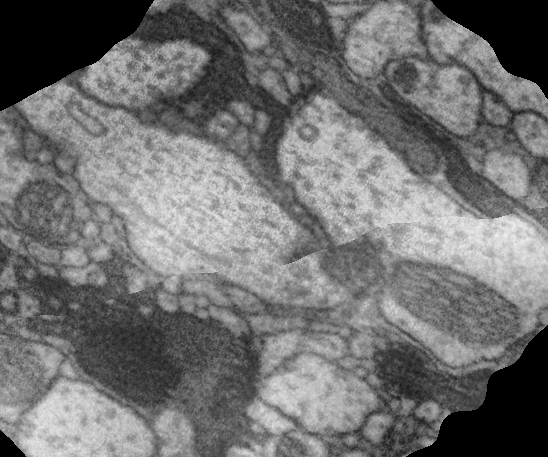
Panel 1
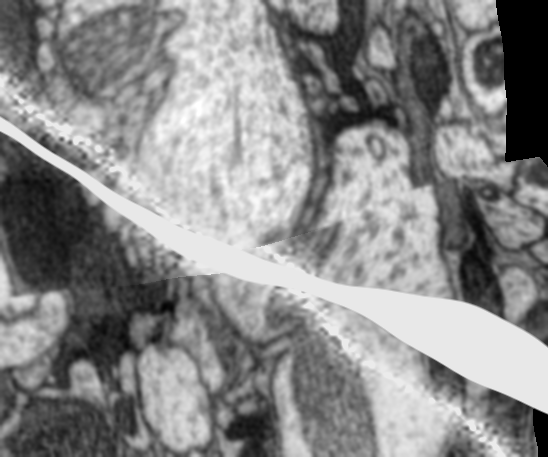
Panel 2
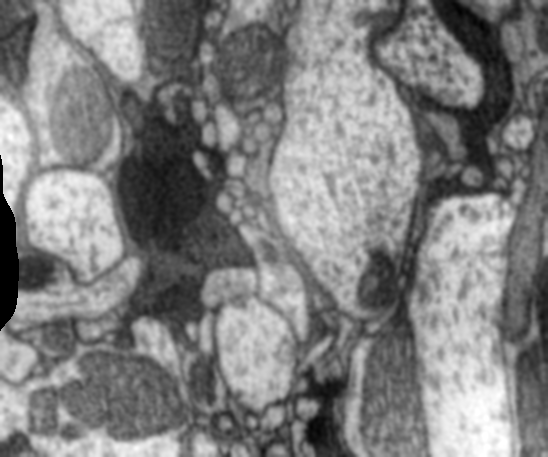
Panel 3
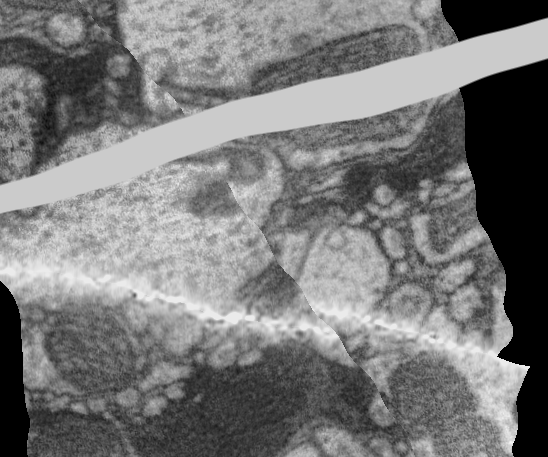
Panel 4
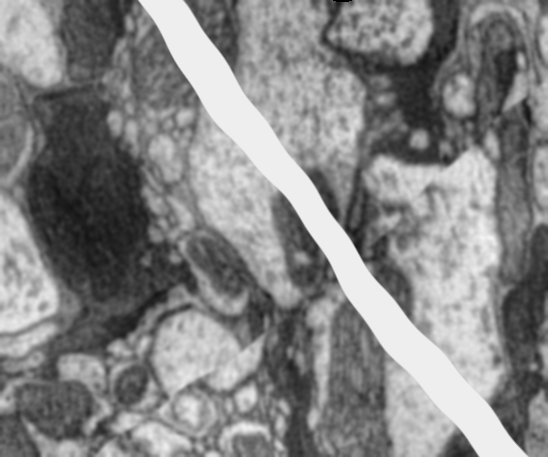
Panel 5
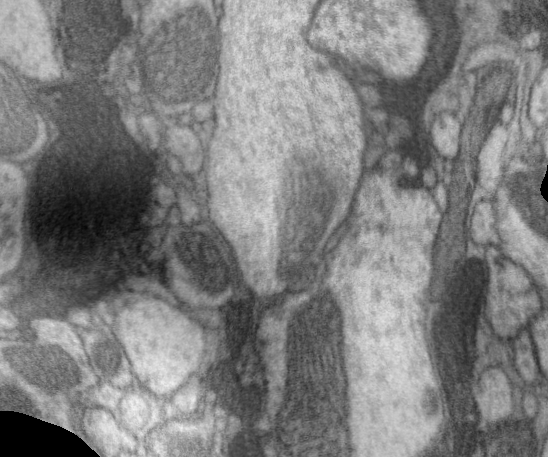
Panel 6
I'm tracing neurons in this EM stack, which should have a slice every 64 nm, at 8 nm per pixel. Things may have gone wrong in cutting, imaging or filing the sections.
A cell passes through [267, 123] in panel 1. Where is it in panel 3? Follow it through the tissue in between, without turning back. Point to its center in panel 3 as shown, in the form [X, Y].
[472, 176]

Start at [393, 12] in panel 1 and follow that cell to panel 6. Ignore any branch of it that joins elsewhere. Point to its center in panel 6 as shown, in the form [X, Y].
[482, 233]

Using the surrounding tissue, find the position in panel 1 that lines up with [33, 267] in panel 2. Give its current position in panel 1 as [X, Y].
[147, 392]

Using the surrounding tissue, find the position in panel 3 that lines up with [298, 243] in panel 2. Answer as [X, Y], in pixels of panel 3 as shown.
[387, 276]

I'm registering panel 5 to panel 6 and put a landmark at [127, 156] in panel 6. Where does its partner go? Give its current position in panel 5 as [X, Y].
[109, 166]

